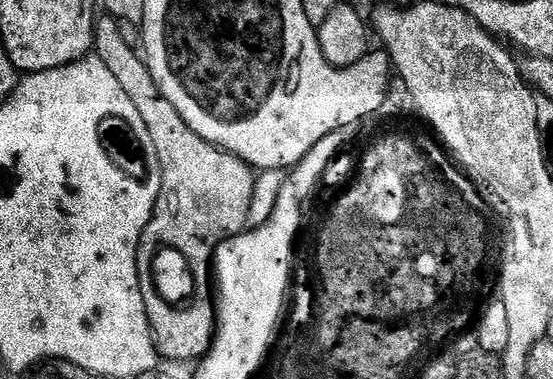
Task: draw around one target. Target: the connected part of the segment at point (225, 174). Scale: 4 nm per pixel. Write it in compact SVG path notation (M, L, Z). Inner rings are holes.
M111 16L95 19L94 54L102 60L102 64L106 64L106 68L110 68L118 84L122 84L126 96L130 96L134 108L138 108L150 132L150 142L154 144L162 172L160 195L152 218L142 232L136 253L142 300L146 304L146 316L157 355L172 362L195 363L211 350L212 339L216 337L216 307L214 290L210 285L210 267L217 248L227 238L244 233L257 175L253 167L238 156L202 140L202 136L198 136L198 132L194 132L194 128L178 116L174 104L170 104L170 100L162 96L158 84L154 84L147 61L136 48L122 40L116 21ZM161 248L182 252L194 272L196 291L192 293L186 308L183 305L171 306L162 300L152 283L152 259Z

